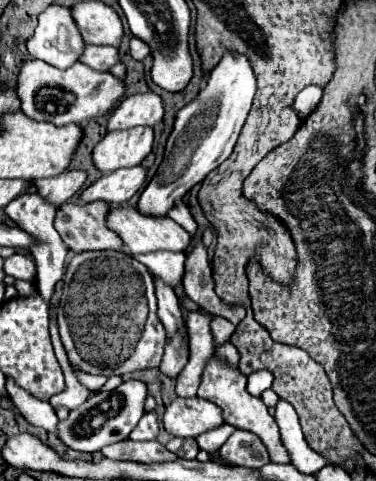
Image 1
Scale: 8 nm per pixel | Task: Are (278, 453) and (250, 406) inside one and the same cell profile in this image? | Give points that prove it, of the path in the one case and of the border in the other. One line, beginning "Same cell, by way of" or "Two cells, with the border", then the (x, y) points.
Same cell, by way of (266, 431)

